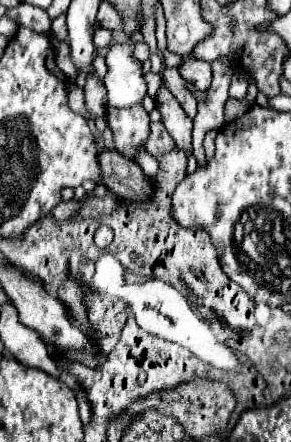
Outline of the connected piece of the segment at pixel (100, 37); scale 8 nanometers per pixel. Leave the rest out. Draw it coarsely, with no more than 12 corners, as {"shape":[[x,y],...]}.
{"shape":[[97,28],[93,35],[97,50],[111,46],[112,32]]}

